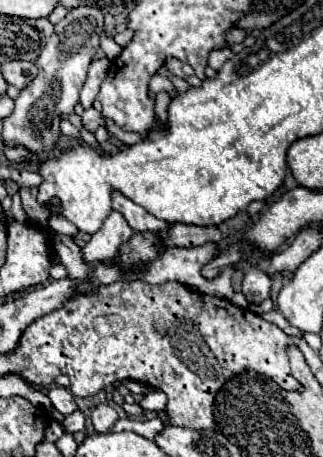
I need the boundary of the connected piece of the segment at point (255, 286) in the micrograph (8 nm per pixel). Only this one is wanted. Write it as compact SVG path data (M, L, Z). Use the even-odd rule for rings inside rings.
M253 265L249 271L245 271L243 277L243 295L247 297L249 303L257 305L269 297L269 287L271 287L271 277L257 265Z

